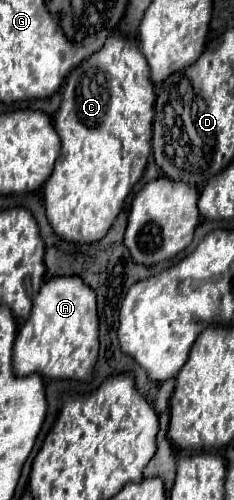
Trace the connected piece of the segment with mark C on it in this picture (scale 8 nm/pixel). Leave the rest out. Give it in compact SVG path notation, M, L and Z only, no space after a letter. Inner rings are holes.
M111 36L105 46L79 68L75 68L63 86L61 110L55 116L55 130L61 138L61 154L53 174L45 182L45 210L53 232L67 242L99 242L111 230L123 202L137 180L143 176L151 156L151 124L153 124L155 90L149 80L149 66L137 42Z

